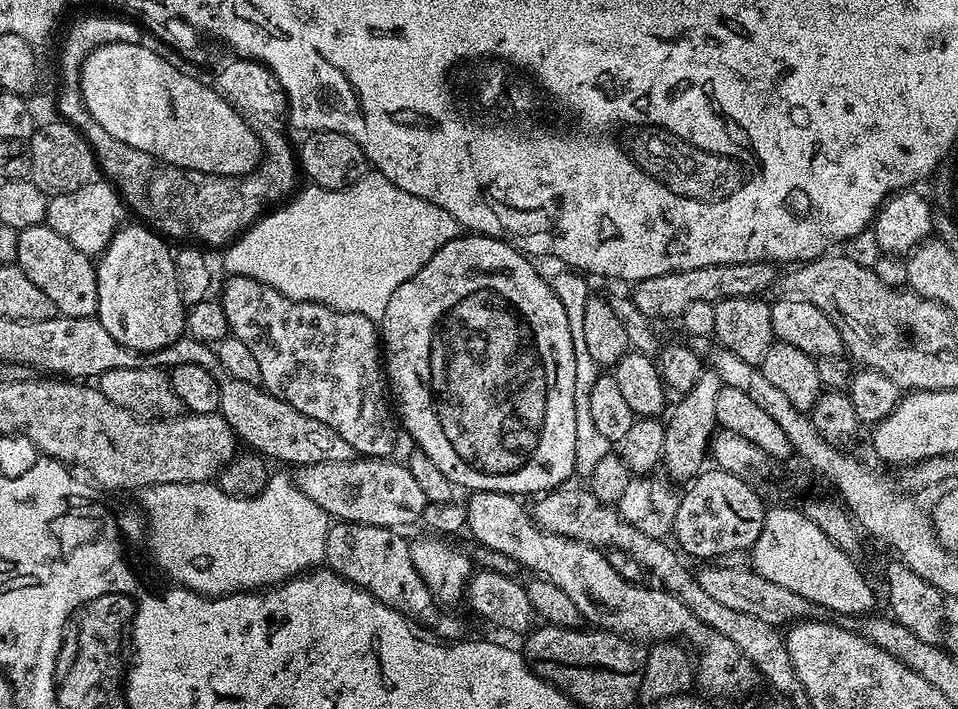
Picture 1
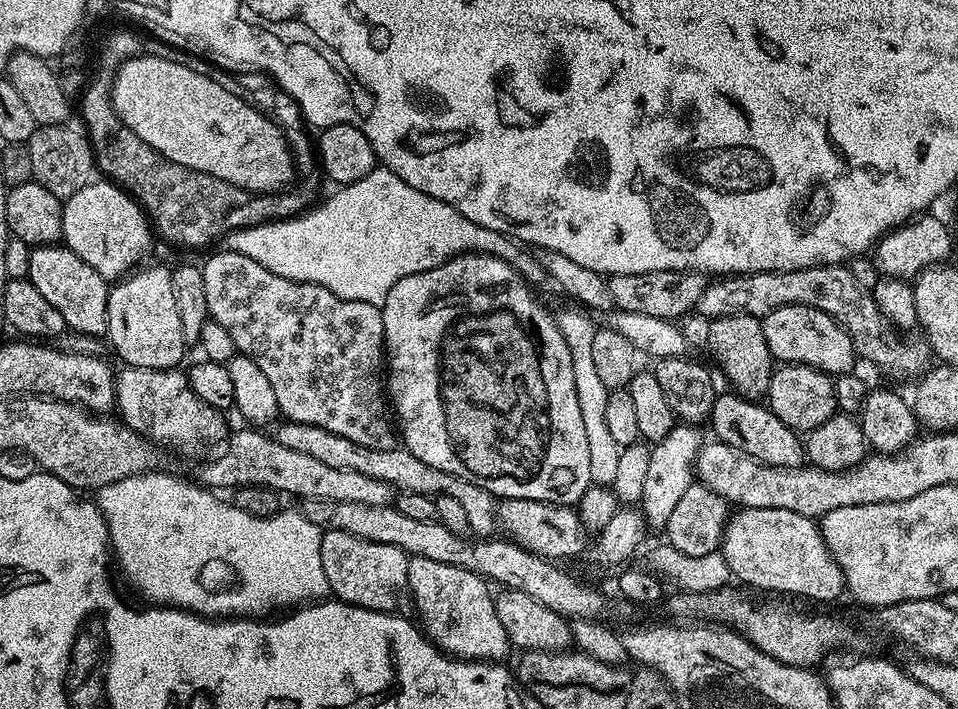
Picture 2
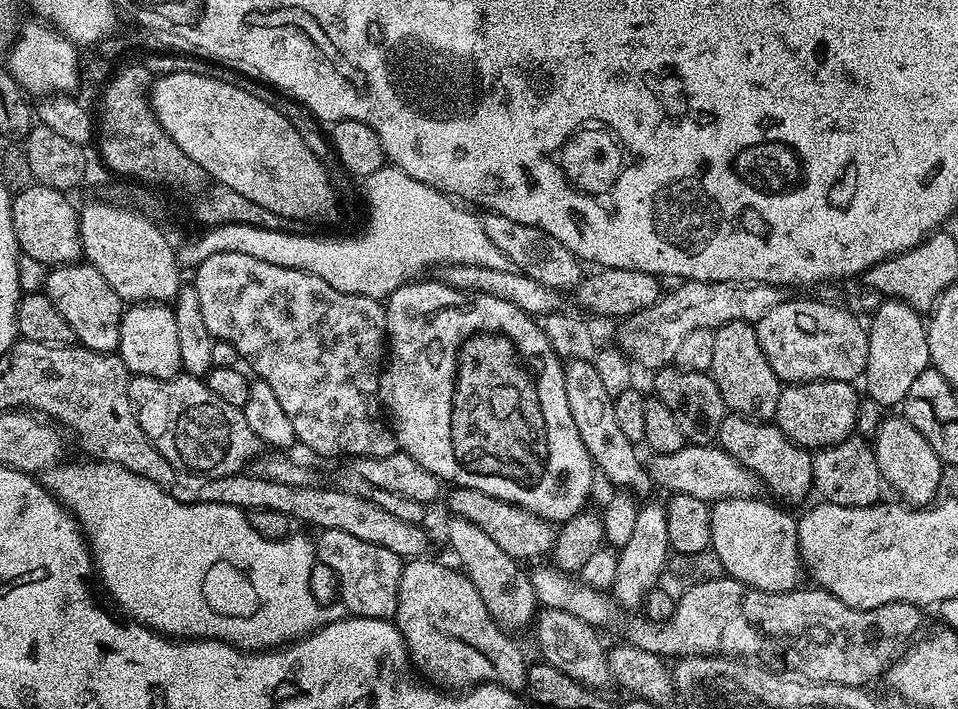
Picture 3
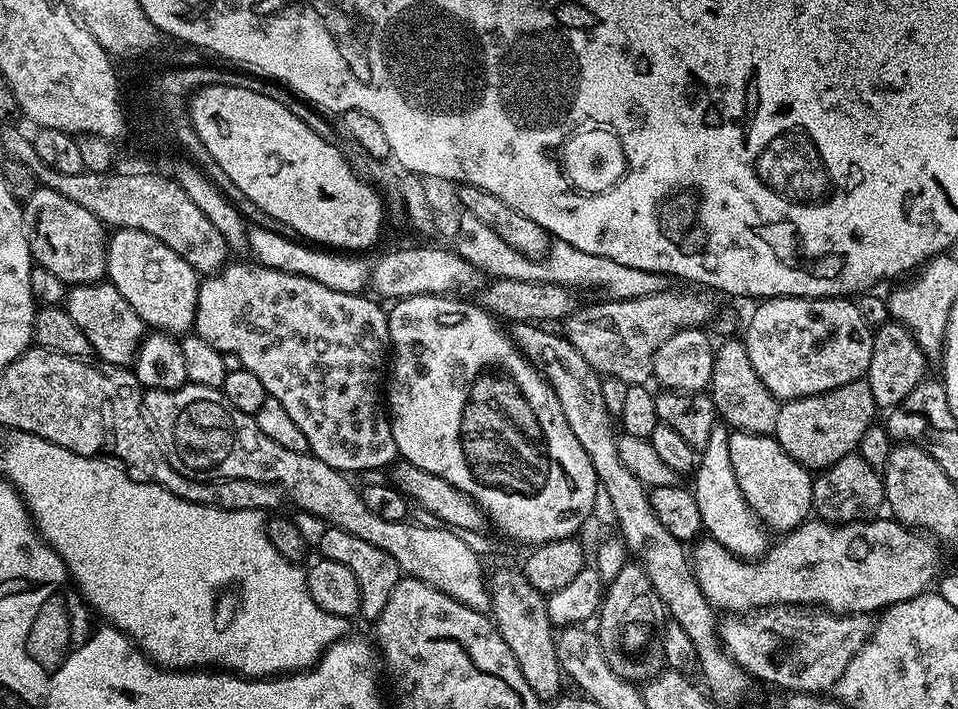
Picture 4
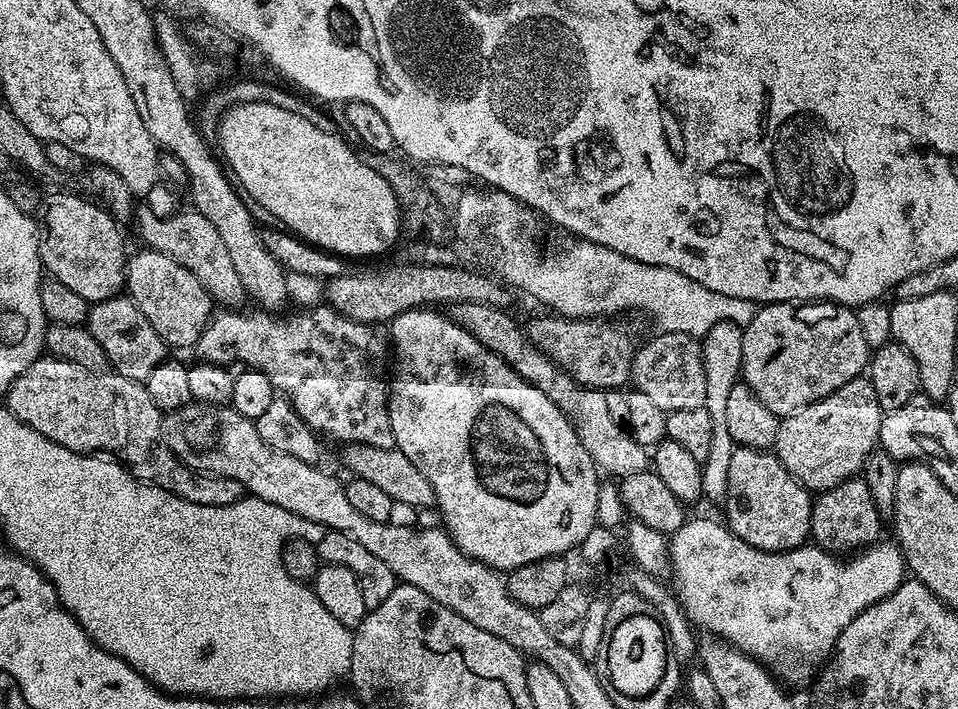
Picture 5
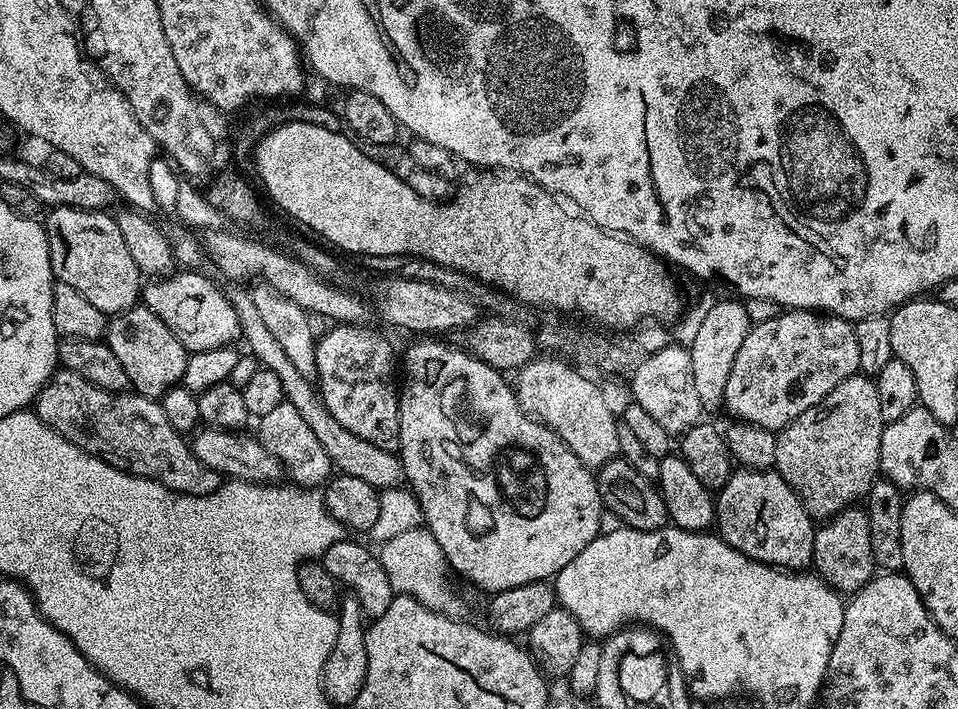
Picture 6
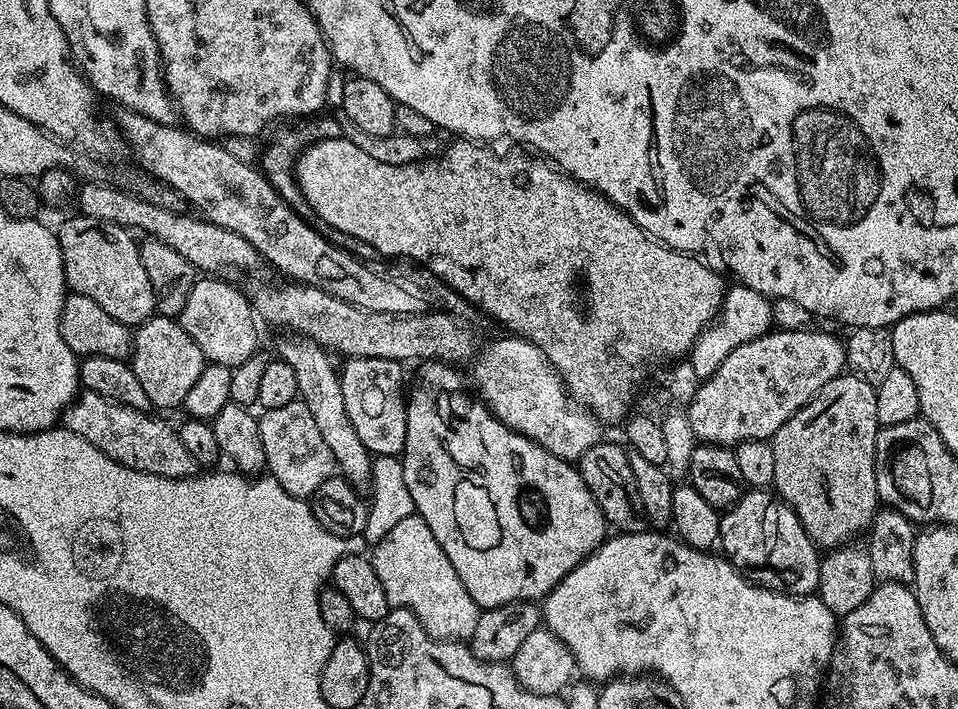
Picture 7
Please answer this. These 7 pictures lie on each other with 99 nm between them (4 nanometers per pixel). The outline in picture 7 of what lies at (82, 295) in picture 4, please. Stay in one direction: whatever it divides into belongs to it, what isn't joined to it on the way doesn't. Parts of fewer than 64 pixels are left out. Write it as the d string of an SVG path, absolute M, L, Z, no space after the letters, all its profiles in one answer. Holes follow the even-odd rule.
M154 314L135 329L130 363L152 408L160 410L158 408L179 409L183 405L186 394L190 394L194 382L198 382L206 361L202 350L198 350L198 342L186 334L179 319Z

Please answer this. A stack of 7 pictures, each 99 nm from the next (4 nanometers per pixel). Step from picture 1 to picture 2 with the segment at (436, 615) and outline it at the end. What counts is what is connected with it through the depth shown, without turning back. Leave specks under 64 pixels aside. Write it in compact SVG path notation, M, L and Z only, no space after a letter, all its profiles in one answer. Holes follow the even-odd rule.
M327 530L321 535L322 570L326 570L328 591L335 599L344 604L353 604L366 610L385 612L391 616L411 617L414 612L412 591L408 585L407 552L398 550L398 546L386 546L386 542L370 542L366 538L358 538L354 534L346 534L346 530Z

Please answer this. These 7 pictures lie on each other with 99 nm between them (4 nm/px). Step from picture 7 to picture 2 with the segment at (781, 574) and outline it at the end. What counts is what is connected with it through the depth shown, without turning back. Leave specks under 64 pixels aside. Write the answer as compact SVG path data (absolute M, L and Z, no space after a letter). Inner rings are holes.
M727 391L717 395L710 417L711 435L717 441L728 443L758 462L772 467L794 468L805 463L804 440L790 426L786 426L782 418L775 416L771 408L763 403L737 396L735 391Z

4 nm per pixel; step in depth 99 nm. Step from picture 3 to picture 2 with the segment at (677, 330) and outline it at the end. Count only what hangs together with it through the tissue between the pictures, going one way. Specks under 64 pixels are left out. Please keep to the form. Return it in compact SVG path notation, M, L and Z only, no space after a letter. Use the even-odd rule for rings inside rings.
M823 264L806 270L786 270L785 272L745 272L715 279L709 283L695 311L699 315L715 318L718 316L769 316L782 306L814 306L830 318L837 320L847 330L861 361L869 360L876 368L881 368L898 380L912 380L928 372L934 357L927 339L919 338L913 344L904 344L899 331L882 314L874 302L871 291L858 286L858 281L848 266Z

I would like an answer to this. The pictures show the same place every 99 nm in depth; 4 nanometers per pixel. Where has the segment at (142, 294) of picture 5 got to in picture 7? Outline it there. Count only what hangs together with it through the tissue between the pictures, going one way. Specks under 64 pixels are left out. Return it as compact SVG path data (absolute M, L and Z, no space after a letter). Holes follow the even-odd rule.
M224 278L197 279L178 319L186 334L198 342L198 350L202 350L205 361L234 369L255 354L261 344L253 301L249 297L247 300L232 284L235 283Z

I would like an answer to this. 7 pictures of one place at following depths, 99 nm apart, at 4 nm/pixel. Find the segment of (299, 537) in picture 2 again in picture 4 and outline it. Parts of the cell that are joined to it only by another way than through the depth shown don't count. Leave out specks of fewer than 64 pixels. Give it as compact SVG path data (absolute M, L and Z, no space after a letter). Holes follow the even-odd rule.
M20 434L15 437L16 445L12 448L12 476L10 482L24 499L28 514L40 533L41 540L51 546L62 558L68 568L68 575L74 581L74 588L80 592L89 609L97 617L125 632L129 640L144 653L148 659L159 664L161 668L173 670L227 670L237 676L249 678L267 678L289 672L302 672L319 662L326 649L349 635L350 620L327 613L315 605L307 592L305 569L300 564L292 564L270 542L266 531L265 513L258 510L226 510L211 504L186 502L170 490L157 484L143 484L130 478L119 463L98 456L79 456L62 446L37 436Z

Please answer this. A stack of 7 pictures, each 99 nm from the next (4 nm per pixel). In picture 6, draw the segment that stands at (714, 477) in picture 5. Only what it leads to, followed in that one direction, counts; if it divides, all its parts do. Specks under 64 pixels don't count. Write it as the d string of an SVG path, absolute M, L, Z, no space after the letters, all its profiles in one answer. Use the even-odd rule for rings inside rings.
M720 300L717 304L707 305L702 326L698 326L698 334L694 334L688 348L690 366L694 366L698 402L702 402L704 412L708 414L724 408L724 391L730 379L730 370L734 367L734 358L738 358L738 350L742 350L742 342L746 342L746 334L753 325L747 307L736 300Z

